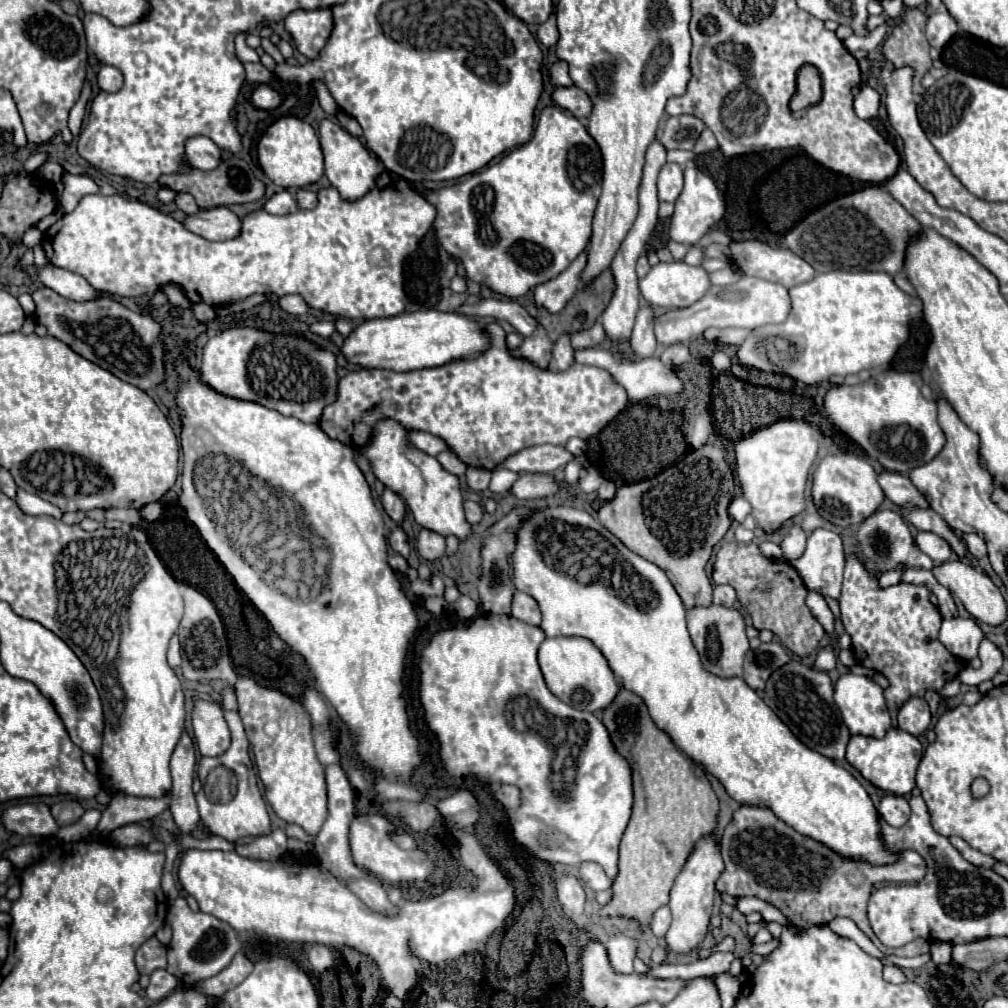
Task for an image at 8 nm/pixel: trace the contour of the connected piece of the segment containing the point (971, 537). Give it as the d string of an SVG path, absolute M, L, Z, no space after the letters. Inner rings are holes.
M964 534L964 540L966 540L966 546L968 546L968 552L974 556L974 558L984 558L988 556L986 552L986 544L980 536L976 534Z

